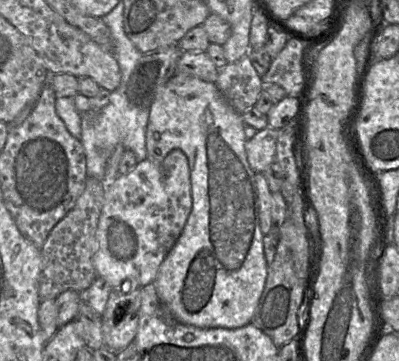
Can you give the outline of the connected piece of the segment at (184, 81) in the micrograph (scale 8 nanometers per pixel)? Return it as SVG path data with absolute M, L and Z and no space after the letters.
M175 74L156 93L150 108L150 116L146 130L147 158L155 165L162 167L163 160L175 149L183 151L189 162L190 179L192 187L192 210L188 220L176 243L159 266L156 278L153 281L160 302L181 323L198 328L227 328L237 329L251 323L259 300L262 296L265 281L268 275L268 265L264 254L264 235L260 227L260 202L255 173L250 167L247 159L245 136L245 123L242 114L234 110L230 103L218 89L216 83L201 80L195 76L186 74Z

